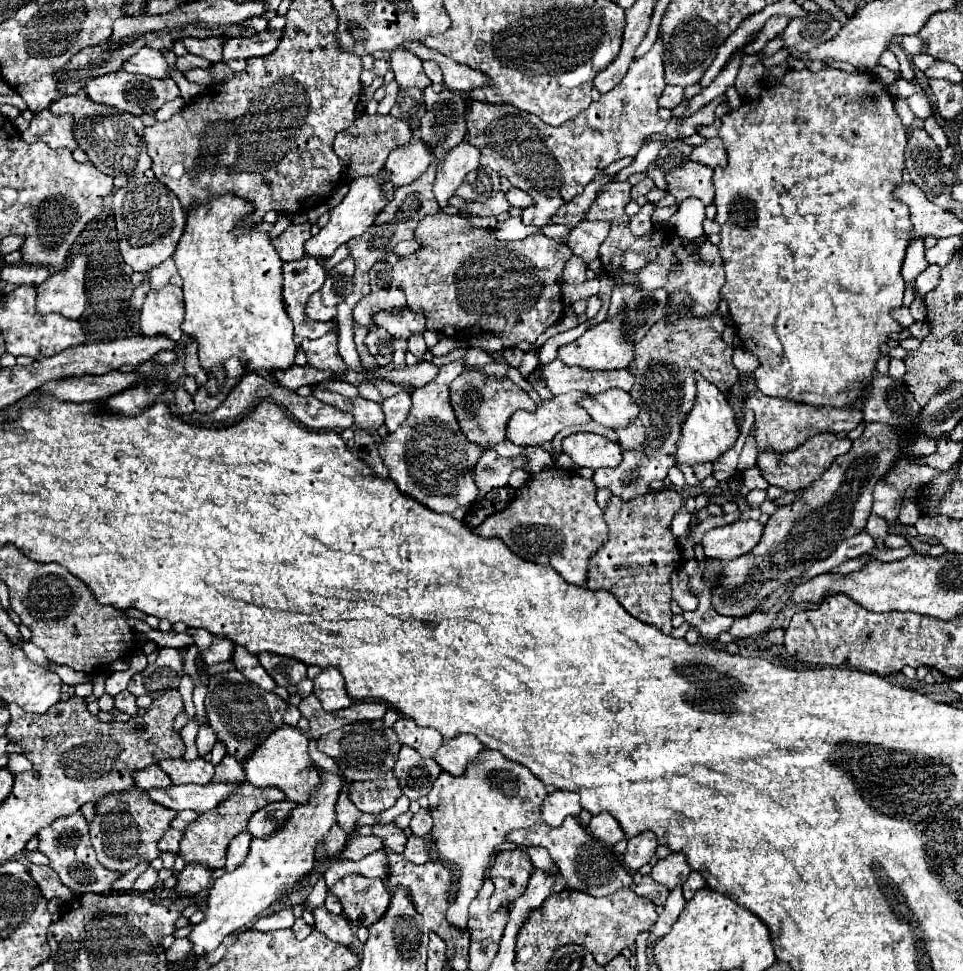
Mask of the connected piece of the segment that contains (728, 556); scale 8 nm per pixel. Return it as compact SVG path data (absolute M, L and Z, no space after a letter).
M755 520L733 522L729 526L709 530L703 540L703 554L707 558L719 560L735 560L755 548L763 536L763 524Z

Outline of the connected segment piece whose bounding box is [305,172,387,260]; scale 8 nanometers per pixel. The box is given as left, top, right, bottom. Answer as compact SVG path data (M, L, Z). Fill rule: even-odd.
M379 172L379 176L375 178L357 178L349 184L349 192L347 196L343 198L343 202L335 208L331 208L329 212L329 224L325 228L319 230L319 234L311 236L305 244L305 256L311 256L311 258L317 258L317 260L329 260L333 256L333 252L343 244L343 242L349 242L351 238L355 236L361 236L375 220L375 216L385 208L387 200L383 198L383 192L381 192L381 184L387 182L387 176L383 172Z

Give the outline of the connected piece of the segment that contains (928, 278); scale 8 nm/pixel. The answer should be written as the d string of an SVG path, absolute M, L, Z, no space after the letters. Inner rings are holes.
M929 265L915 280L917 286L917 299L923 300L927 292L933 290L939 283L941 267Z

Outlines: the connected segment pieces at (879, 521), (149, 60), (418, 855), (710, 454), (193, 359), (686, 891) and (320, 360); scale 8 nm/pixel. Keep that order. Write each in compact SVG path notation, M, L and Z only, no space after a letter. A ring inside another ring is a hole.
M871 514L869 520L867 520L867 526L865 526L865 532L871 534L873 538L881 538L881 540L885 540L887 534L889 534L889 524L887 524L883 518Z
M147 46L141 48L137 54L133 54L131 58L127 58L123 62L121 70L133 72L133 74L143 74L149 78L167 78L169 76L169 68L167 68L167 62L161 56L161 52L147 48Z
M409 836L407 838L407 846L405 846L405 850L403 850L403 856L411 862L417 862L417 864L425 864L425 862L429 862L431 860L431 856L427 854L427 850L425 850L425 846L423 846L423 840L421 838L417 838L417 836Z
M695 374L695 388L697 388L697 398L695 398L697 402L681 426L679 446L675 452L677 464L687 464L687 466L717 460L725 450L729 450L735 444L739 436L737 412L733 412L725 394L717 386L707 382L701 374Z
M189 340L189 342L187 342L187 346L185 346L185 372L187 372L189 376L193 376L193 378L195 378L197 386L207 384L207 374L205 374L205 372L203 372L203 368L199 366L195 340Z
M691 872L689 878L687 878L687 882L683 884L683 896L685 896L685 900L689 900L689 898L691 898L697 890L701 890L701 888L705 888L703 876L701 876L699 872Z
M337 326L317 340L303 338L299 346L305 352L311 368L331 372L335 376L335 380L341 380L341 382L345 380L347 366L345 366L343 358L339 358L339 352L337 352Z

